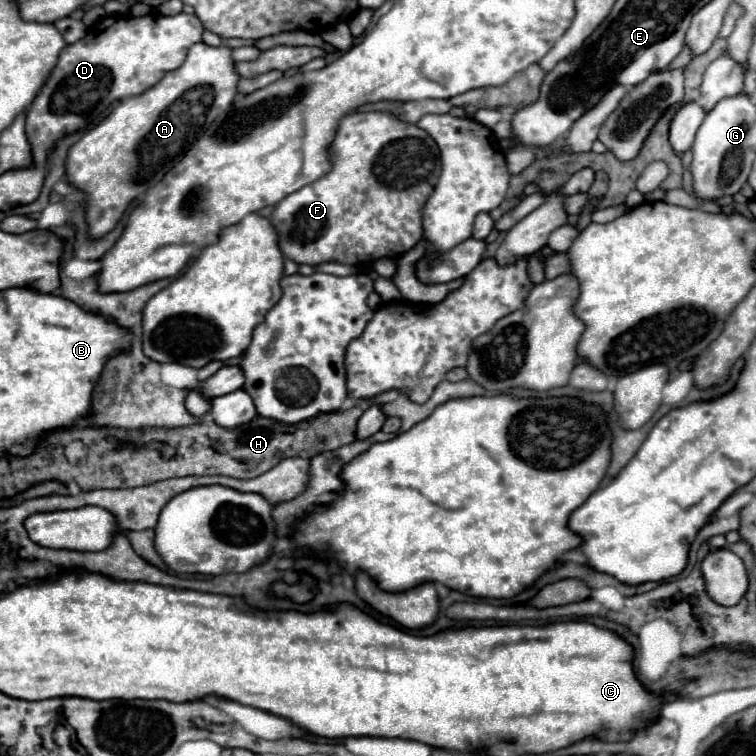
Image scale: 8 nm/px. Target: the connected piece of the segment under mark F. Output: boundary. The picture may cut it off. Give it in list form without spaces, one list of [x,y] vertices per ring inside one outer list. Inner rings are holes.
[[[353,112],[341,118],[327,152],[331,170],[323,178],[277,202],[273,214],[269,216],[269,222],[277,232],[281,254],[297,264],[309,266],[317,266],[321,262],[361,266],[367,262],[367,250],[369,260],[395,260],[411,250],[423,236],[421,208],[427,202],[431,188],[435,188],[441,172],[439,148],[431,136],[415,124],[407,124],[389,112]]]

